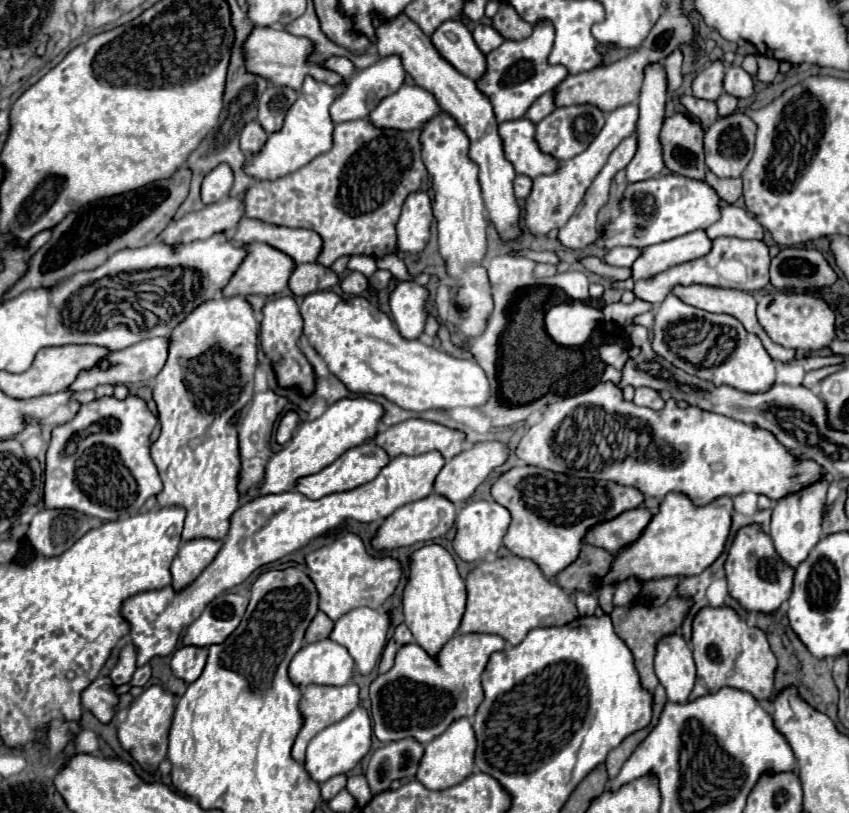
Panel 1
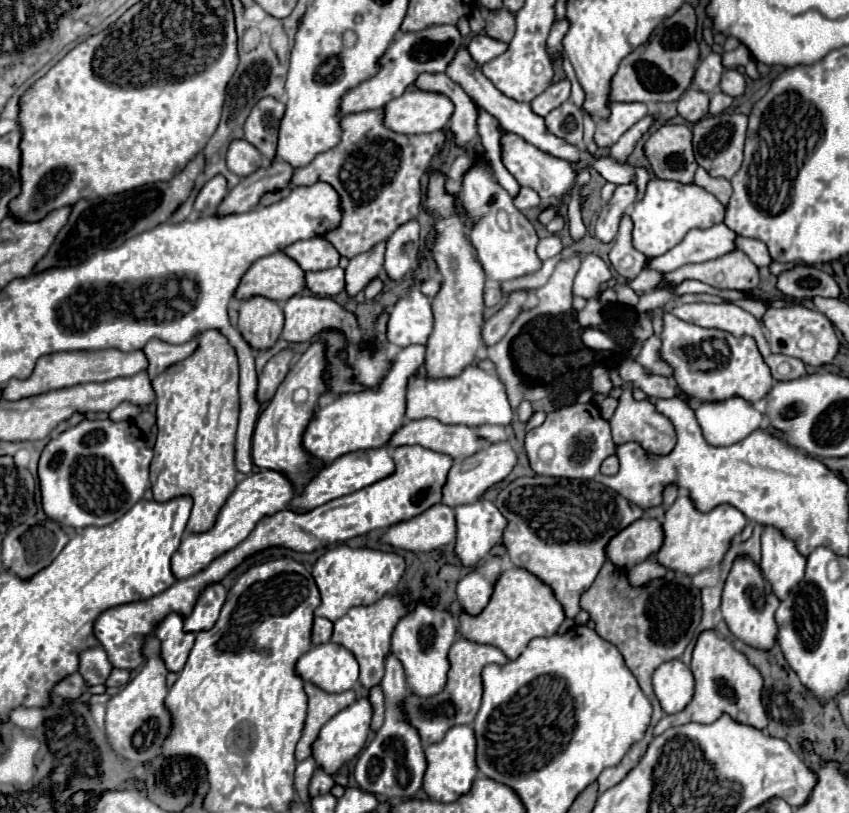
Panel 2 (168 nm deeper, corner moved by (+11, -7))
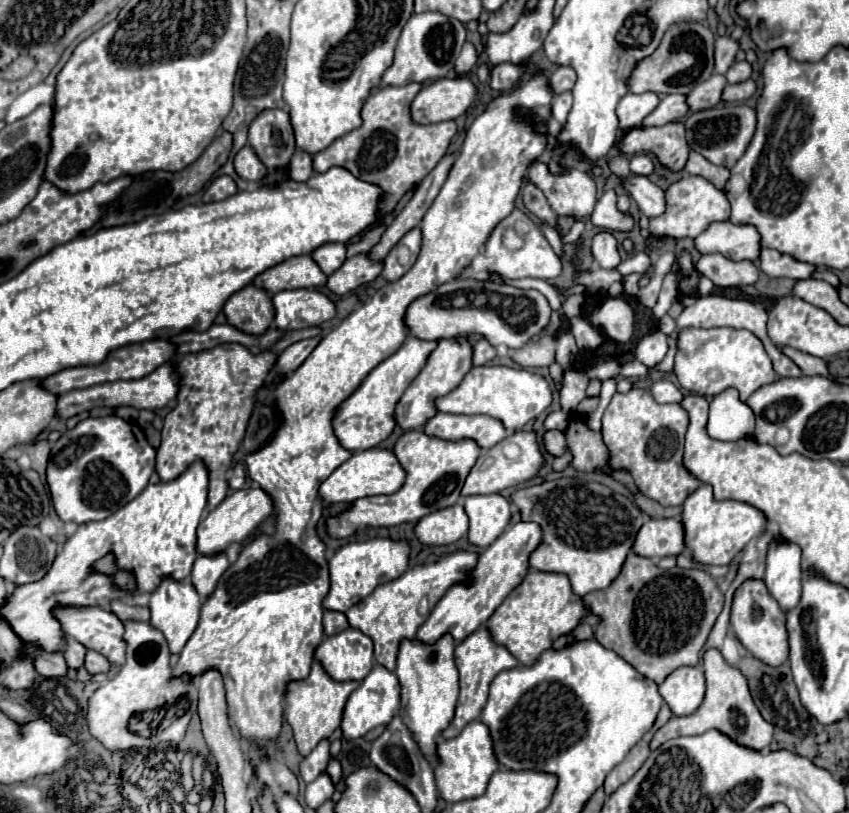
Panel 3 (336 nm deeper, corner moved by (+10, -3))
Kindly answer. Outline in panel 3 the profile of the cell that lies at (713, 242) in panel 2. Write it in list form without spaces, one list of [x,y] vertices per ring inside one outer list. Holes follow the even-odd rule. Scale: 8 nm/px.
[[[715,221],[695,237],[695,249],[701,255],[721,253],[733,261],[759,257],[759,233],[751,225],[733,225],[731,221]]]

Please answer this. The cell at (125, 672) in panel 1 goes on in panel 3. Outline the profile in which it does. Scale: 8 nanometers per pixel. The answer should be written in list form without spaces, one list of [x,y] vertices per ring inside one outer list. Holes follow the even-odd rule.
[[[67,639],[65,641],[65,649],[63,655],[67,659],[67,665],[71,669],[81,669],[85,665],[85,655],[87,655],[87,647],[83,647],[77,639]]]

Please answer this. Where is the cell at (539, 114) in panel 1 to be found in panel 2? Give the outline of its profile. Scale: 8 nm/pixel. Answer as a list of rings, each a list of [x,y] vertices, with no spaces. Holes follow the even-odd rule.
[[[562,79],[562,81],[554,81],[550,87],[546,87],[530,105],[536,115],[546,117],[552,109],[562,105],[568,97],[570,97],[570,81]]]

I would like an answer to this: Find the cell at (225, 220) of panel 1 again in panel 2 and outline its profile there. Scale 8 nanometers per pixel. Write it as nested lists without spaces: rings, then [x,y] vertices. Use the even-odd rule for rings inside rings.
[[[274,159],[270,165],[260,167],[246,179],[242,179],[222,201],[222,205],[216,209],[218,215],[230,215],[230,213],[242,213],[252,211],[258,207],[264,193],[282,191],[290,187],[292,179],[292,167],[290,163],[282,159]]]

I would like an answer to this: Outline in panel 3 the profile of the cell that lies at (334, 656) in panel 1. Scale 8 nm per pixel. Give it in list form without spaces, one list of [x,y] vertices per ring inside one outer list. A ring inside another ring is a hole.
[[[357,629],[325,637],[315,659],[335,681],[363,681],[373,669],[373,643]]]

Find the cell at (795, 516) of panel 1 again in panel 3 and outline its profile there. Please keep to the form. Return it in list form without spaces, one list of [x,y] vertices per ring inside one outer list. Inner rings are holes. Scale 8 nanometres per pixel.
[[[773,539],[767,551],[765,585],[783,611],[795,607],[801,595],[801,551],[795,543]]]

